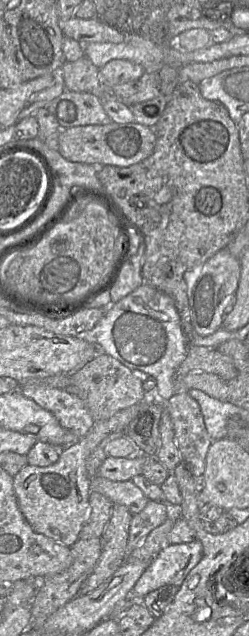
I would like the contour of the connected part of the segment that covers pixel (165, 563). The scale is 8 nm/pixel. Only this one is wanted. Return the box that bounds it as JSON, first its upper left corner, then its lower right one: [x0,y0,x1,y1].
[129,539,203,601]

